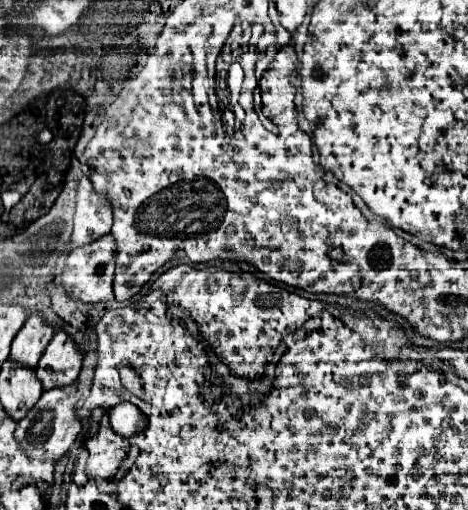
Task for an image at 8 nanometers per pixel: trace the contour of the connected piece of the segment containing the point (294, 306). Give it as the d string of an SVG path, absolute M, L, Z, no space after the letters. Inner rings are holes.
M181 263L163 273L155 287L169 293L171 301L197 321L203 339L231 367L233 375L249 379L263 375L265 363L271 361L271 353L285 335L291 335L295 327L323 311L321 301L308 300L287 289L273 287L247 271L233 273L217 267L193 269ZM285 297L292 297L292 300L285 301Z

